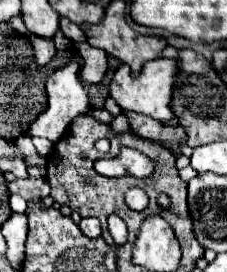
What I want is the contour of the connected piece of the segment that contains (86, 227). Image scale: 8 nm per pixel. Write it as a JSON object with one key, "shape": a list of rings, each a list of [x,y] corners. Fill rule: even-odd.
{"shape":[[[83,218],[79,222],[79,228],[87,238],[99,238],[101,236],[101,224],[97,218]]]}

